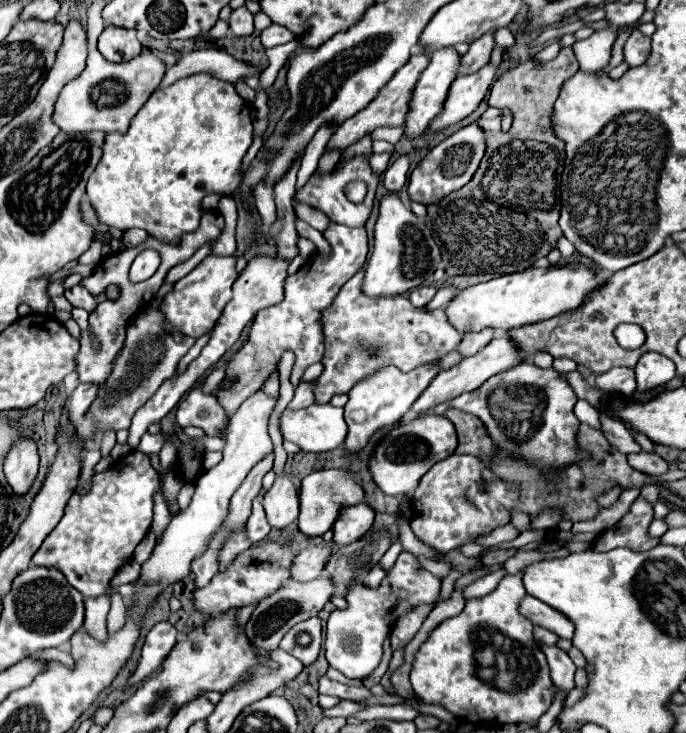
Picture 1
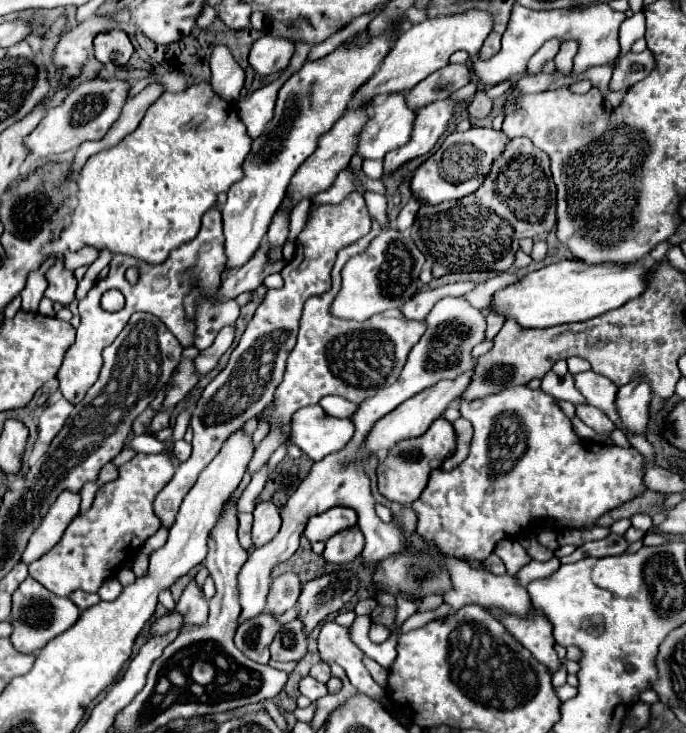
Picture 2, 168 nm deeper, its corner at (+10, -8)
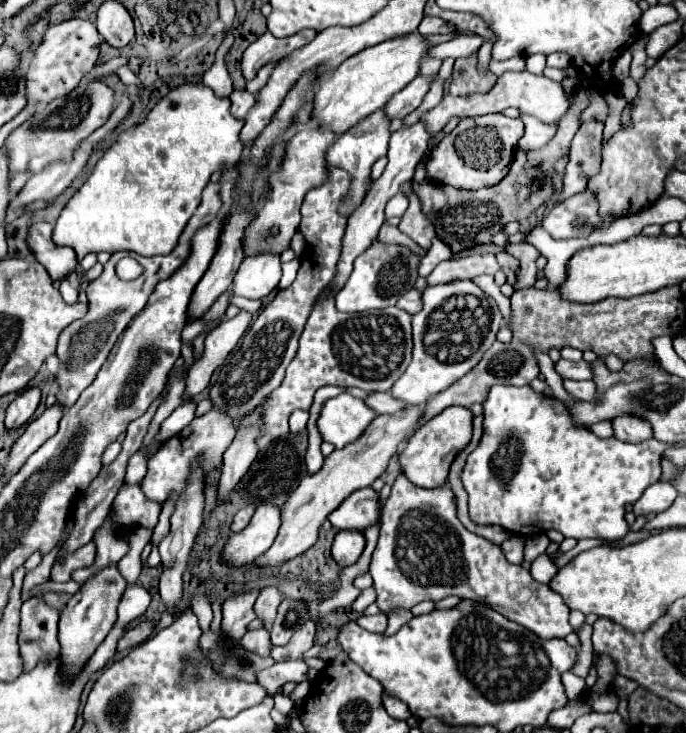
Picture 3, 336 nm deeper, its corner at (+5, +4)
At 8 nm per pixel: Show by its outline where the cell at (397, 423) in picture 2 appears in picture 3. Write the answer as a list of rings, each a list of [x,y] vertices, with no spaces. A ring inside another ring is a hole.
[[[409,406],[397,414],[379,414],[369,424],[369,428],[365,430],[365,434],[359,440],[355,440],[355,442],[347,444],[347,448],[335,450],[331,456],[327,456],[323,468],[313,476],[305,476],[301,480],[301,484],[295,488],[295,492],[281,506],[279,534],[277,534],[273,546],[263,556],[259,556],[253,562],[253,566],[275,568],[275,566],[281,566],[281,564],[297,558],[305,550],[309,550],[317,542],[319,528],[321,528],[323,520],[349,494],[353,494],[355,490],[371,486],[385,472],[387,462],[395,454],[399,442],[413,436],[415,426],[419,424],[419,418],[421,418],[421,406]]]

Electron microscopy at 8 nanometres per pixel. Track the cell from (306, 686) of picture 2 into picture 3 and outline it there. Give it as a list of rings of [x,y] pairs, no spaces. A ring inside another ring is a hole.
[[[303,660],[295,662],[277,662],[271,668],[259,672],[259,684],[269,696],[275,696],[285,682],[303,682],[307,680],[307,664]]]

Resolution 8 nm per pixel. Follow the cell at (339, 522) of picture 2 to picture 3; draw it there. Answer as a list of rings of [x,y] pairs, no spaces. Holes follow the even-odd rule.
[[[371,486],[353,492],[343,504],[329,516],[335,530],[365,532],[379,520],[379,492]]]

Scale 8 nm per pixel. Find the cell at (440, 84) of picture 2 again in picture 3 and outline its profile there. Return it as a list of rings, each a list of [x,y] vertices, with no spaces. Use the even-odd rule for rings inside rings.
[[[417,76],[411,84],[407,84],[407,88],[403,88],[403,92],[397,92],[391,98],[391,104],[387,104],[385,114],[389,118],[405,118],[407,114],[411,114],[423,100],[425,92],[429,90],[433,78],[425,78],[425,76]]]

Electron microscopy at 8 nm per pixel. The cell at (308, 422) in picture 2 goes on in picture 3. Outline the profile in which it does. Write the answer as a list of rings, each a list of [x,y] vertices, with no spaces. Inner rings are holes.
[[[339,394],[325,402],[317,426],[323,440],[331,442],[335,448],[343,448],[357,440],[373,418],[375,412],[371,412],[363,400],[351,394]]]

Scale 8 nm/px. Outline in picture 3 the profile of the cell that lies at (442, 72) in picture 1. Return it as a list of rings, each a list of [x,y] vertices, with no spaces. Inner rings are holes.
[[[383,110],[375,112],[373,116],[367,116],[365,120],[361,120],[355,128],[351,128],[349,132],[345,132],[343,136],[339,136],[331,146],[329,150],[325,152],[325,162],[329,166],[335,166],[335,168],[343,168],[345,172],[351,174],[351,188],[347,190],[345,198],[343,198],[343,204],[339,208],[339,212],[343,216],[349,216],[351,212],[355,212],[353,208],[359,208],[359,204],[363,202],[365,194],[367,194],[367,188],[371,184],[371,166],[375,160],[383,158],[387,154],[387,144],[389,144],[389,118],[385,116]]]

